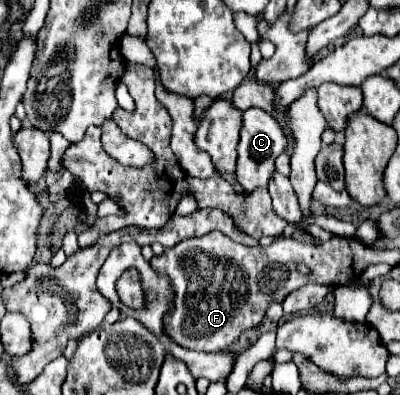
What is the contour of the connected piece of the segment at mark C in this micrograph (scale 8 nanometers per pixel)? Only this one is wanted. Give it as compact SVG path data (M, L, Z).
M255 107L243 113L243 129L237 147L237 171L235 171L237 181L243 187L243 195L249 195L259 187L267 187L271 175L275 173L275 159L285 151L287 135L271 115L265 115L265 111Z

